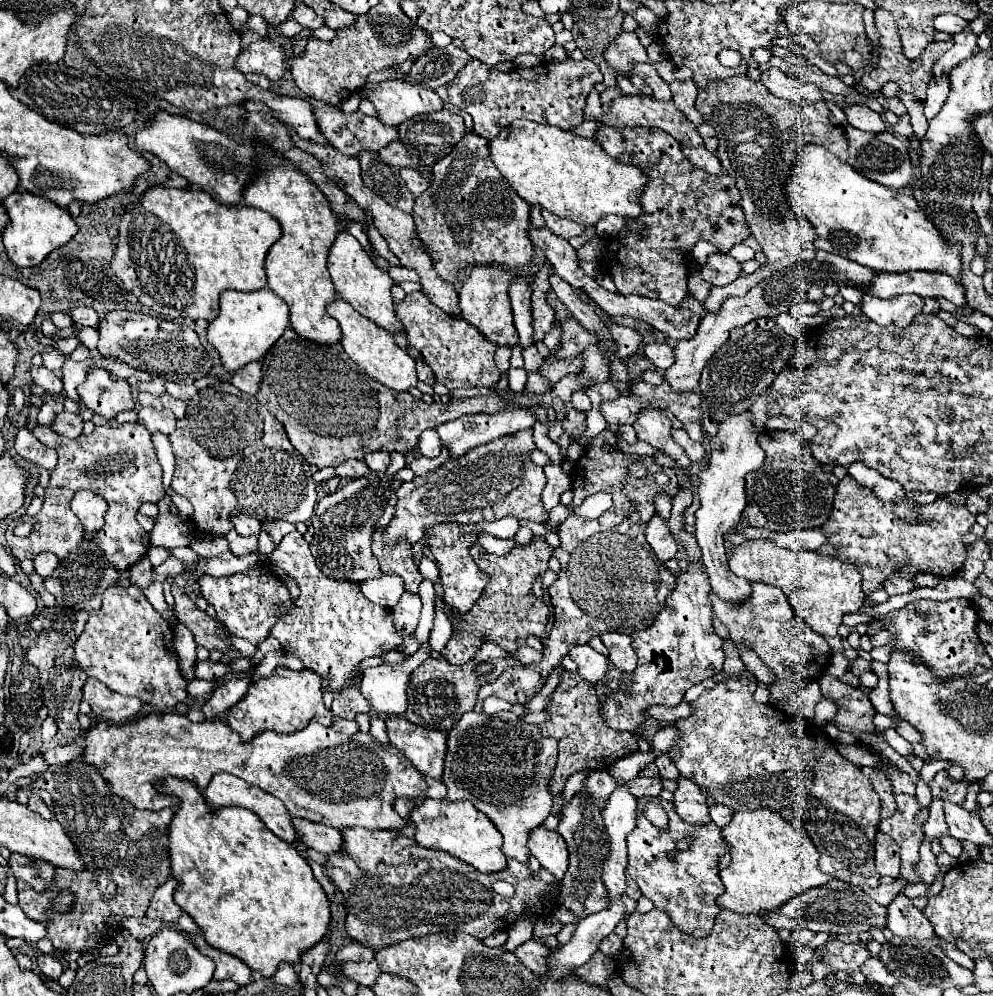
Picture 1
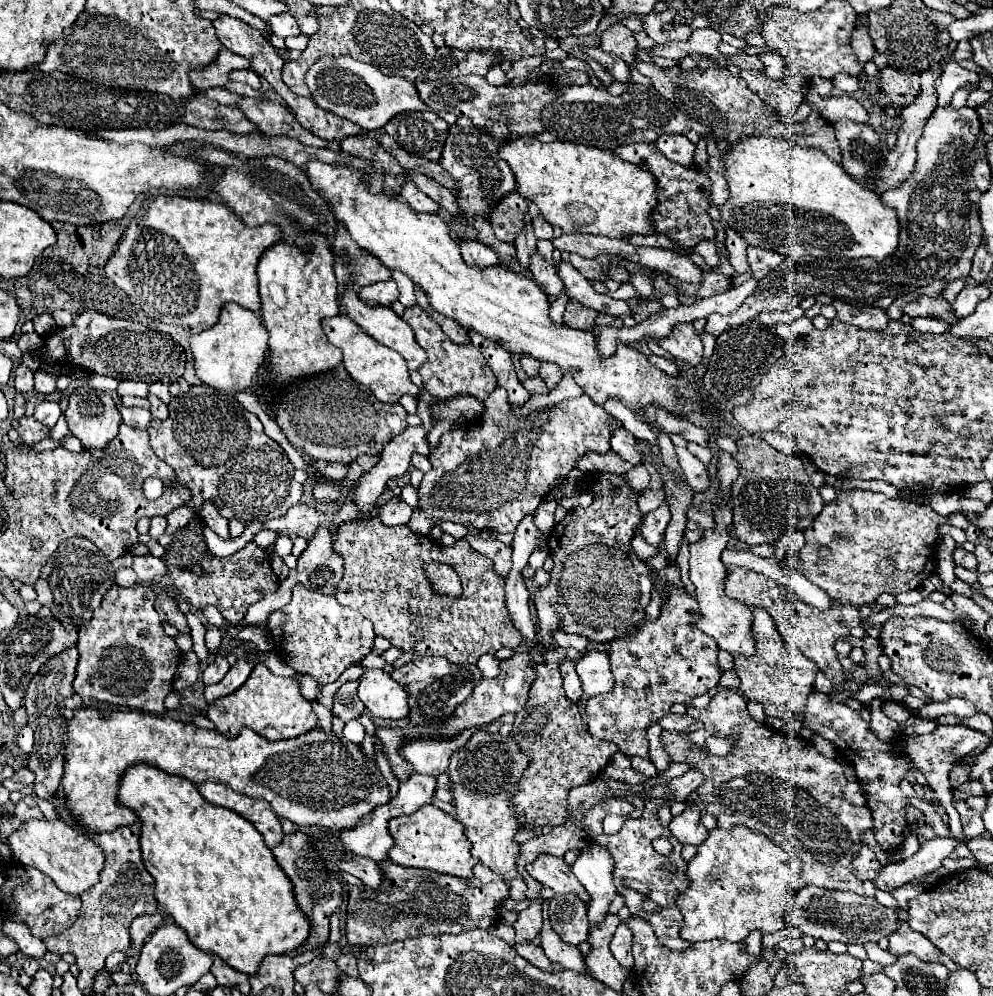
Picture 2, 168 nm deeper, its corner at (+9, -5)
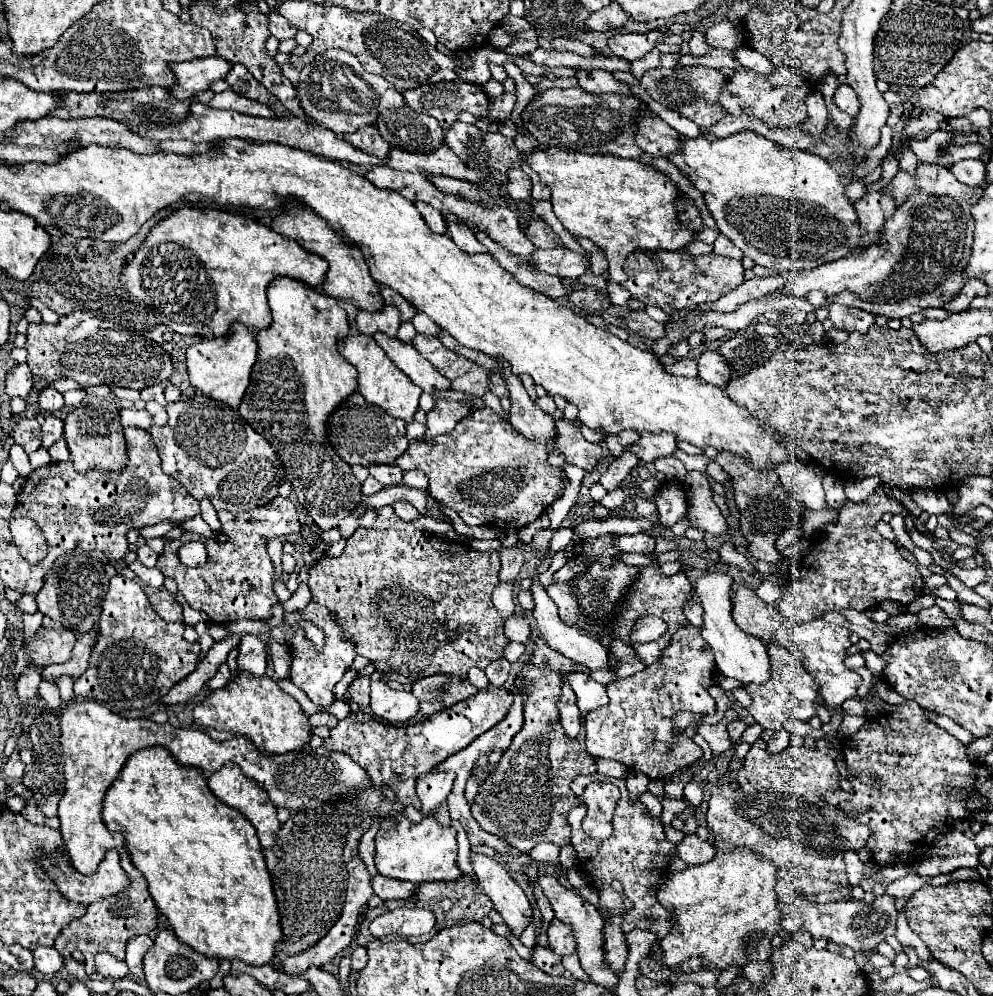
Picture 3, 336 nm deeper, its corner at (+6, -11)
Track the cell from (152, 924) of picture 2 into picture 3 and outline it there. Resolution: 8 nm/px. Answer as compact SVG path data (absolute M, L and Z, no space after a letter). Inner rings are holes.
M135 936L133 940L129 940L127 944L127 966L129 972L135 980L143 980L143 956L147 954L147 950L153 946L153 940L149 936Z

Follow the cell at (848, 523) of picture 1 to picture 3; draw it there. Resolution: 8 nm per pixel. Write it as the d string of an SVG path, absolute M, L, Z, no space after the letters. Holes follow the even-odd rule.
M873 494L863 504L853 504L853 502L847 500L845 506L839 510L839 520L825 528L821 542L815 542L813 544L813 552L809 556L805 556L803 570L801 570L799 578L785 588L783 600L777 600L773 606L785 618L789 618L789 622L798 626L803 622L807 622L807 620L822 619L822 616L827 614L827 612L841 612L841 610L847 610L847 608L865 612L869 608L877 608L883 600L895 600L899 604L907 606L917 596L921 596L921 592L923 592L923 578L919 574L919 568L915 564L909 564L901 556L901 552L899 552L899 548L897 548L897 544L893 540L883 538L875 530L875 524L881 520L881 516L885 512L901 514L901 516L909 514L897 500L891 500L891 498L883 496L883 494Z

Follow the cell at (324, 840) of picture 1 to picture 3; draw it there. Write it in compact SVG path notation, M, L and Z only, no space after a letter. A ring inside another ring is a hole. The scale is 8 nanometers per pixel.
M377 874L373 878L373 892L381 900L409 900L409 898L413 898L417 886L419 884L413 884L413 882L389 880L389 878L383 878L381 874Z

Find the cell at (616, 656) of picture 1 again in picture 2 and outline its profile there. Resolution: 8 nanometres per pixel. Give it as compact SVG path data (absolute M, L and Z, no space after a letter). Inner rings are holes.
M590 650L588 654L584 654L578 664L576 664L578 676L582 680L582 688L586 696L594 696L594 694L604 694L610 692L614 688L614 674L610 670L610 652L598 652L598 650Z

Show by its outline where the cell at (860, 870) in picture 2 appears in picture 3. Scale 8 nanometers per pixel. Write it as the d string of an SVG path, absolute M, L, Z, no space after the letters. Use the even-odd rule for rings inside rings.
M853 850L845 852L845 874L847 874L847 882L849 886L857 886L859 880L863 878L863 864L859 860L859 856Z

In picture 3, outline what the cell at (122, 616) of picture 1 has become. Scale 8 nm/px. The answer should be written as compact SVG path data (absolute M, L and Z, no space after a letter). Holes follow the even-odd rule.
M119 574L113 576L103 600L99 638L89 658L89 668L75 680L75 696L81 700L97 700L117 714L155 706L171 686L197 668L201 654L199 642L187 642L183 630L183 622L165 622L151 608L143 588L135 580Z

